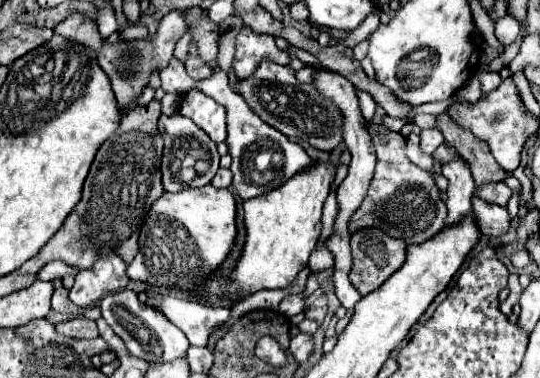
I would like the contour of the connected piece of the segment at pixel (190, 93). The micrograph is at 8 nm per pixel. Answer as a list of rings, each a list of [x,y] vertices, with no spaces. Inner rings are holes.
[[[190,88],[184,92],[180,100],[180,114],[192,118],[194,124],[212,136],[212,140],[226,140],[226,108],[202,90]]]

